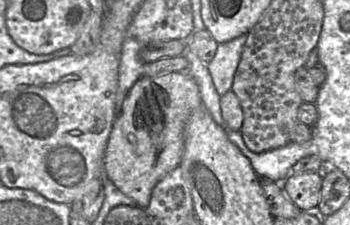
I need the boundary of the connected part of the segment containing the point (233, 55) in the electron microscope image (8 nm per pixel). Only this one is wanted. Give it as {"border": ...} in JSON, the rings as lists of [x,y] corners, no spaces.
{"border":[[[243,34],[230,41],[219,43],[215,57],[207,65],[216,90],[221,96],[232,90],[234,75],[241,60],[247,35]]]}

